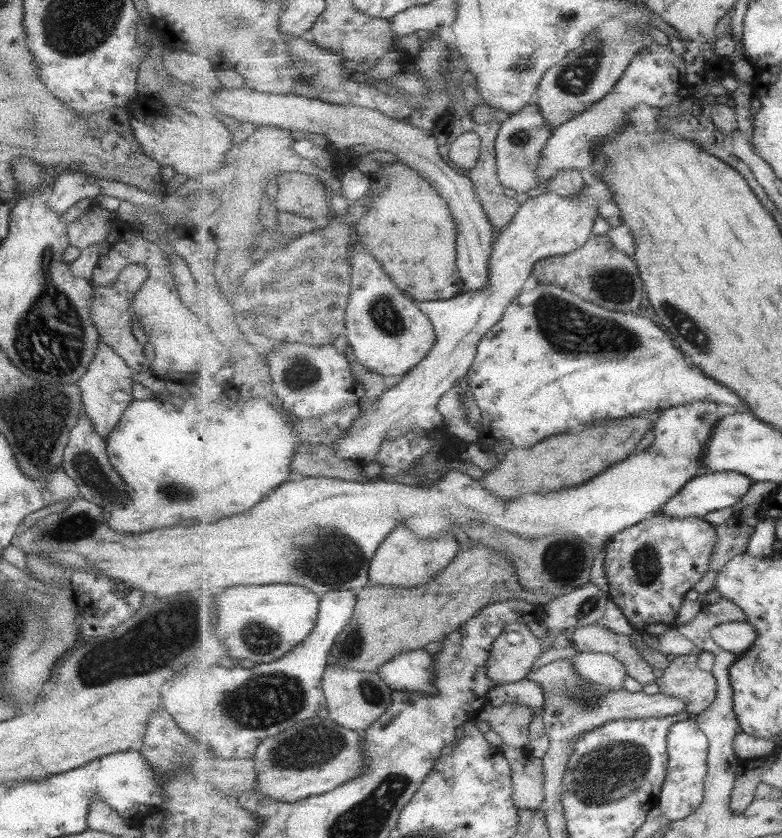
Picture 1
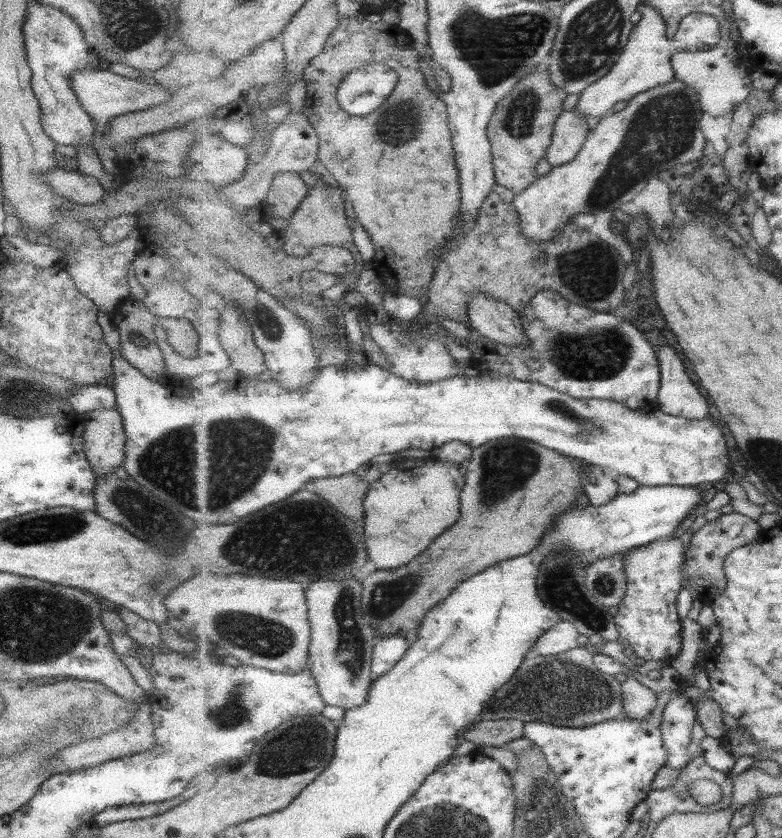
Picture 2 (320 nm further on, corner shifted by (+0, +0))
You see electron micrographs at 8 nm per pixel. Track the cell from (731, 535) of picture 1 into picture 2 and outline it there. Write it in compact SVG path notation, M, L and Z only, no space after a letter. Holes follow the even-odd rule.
M738 512L721 514L714 521L702 522L701 528L696 529L688 549L686 550L687 561L685 561L685 583L686 586L697 596L707 596L707 598L715 599L719 594L723 594L727 589L728 582L724 570L725 560L732 550L735 548L755 542L762 533L762 526L754 519Z

